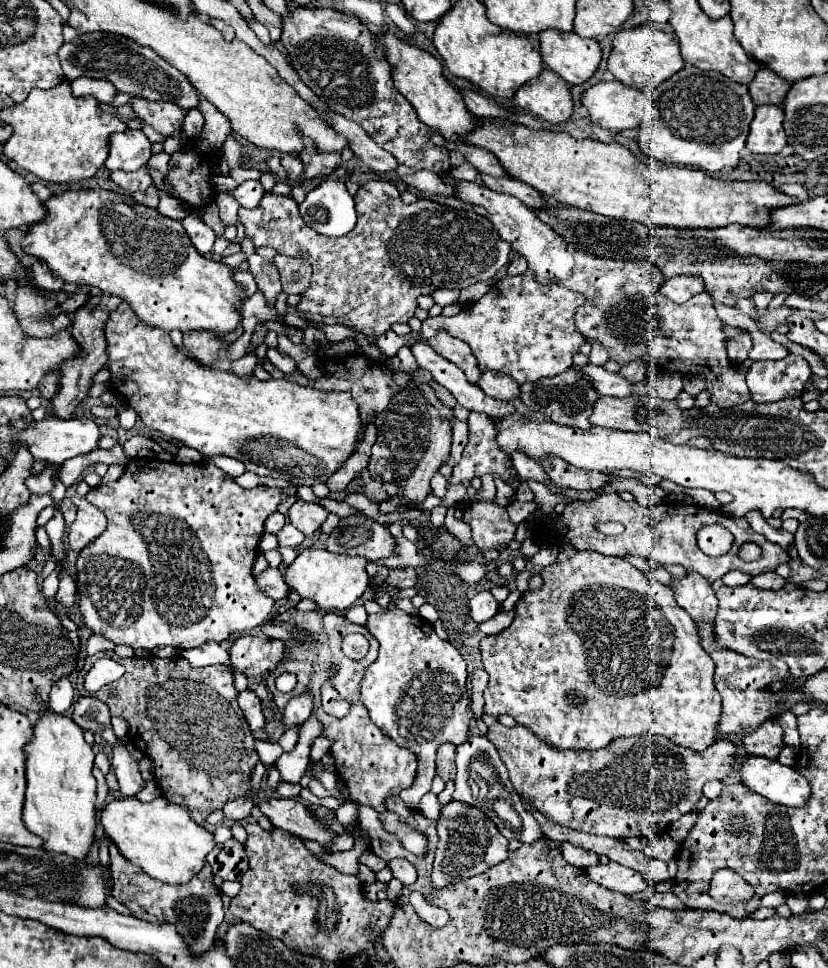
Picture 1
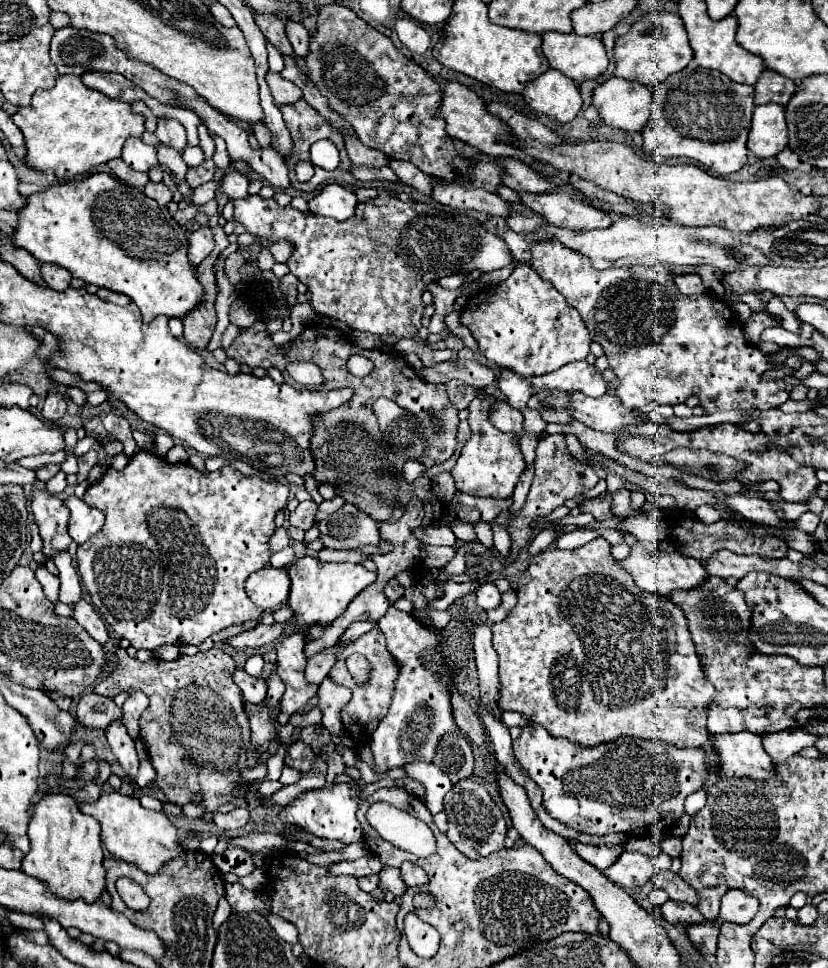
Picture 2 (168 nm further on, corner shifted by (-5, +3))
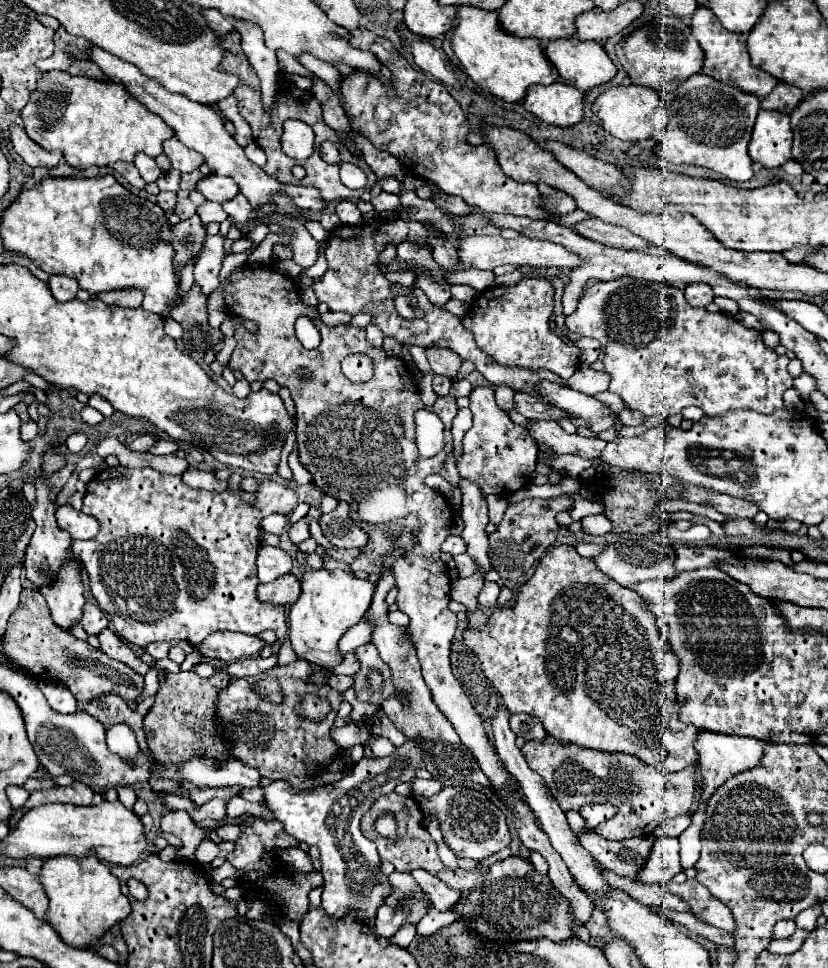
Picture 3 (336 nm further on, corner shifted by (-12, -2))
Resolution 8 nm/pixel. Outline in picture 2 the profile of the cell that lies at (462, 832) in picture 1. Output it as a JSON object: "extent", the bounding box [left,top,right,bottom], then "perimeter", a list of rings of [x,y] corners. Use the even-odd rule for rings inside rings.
{"extent":[445,778,507,858],"perimeter":[[[465,778],[453,784],[451,790],[445,794],[445,812],[449,822],[447,838],[467,858],[483,858],[503,848],[503,840],[507,836],[505,818],[491,794],[479,782]]]}

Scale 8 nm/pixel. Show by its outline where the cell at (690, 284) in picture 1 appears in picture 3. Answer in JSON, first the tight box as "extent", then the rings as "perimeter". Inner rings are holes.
{"extent":[684,283,714,307],"perimeter":[[[690,283],[690,285],[686,285],[684,295],[686,295],[686,301],[692,307],[706,307],[714,299],[712,287],[708,287],[706,283]]]}

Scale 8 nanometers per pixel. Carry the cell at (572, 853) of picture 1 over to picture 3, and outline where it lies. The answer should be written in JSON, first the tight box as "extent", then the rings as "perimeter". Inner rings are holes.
{"extent":[578,831,652,879],"perimeter":[[[592,831],[578,835],[580,843],[584,845],[584,849],[588,849],[598,863],[616,873],[616,875],[624,875],[634,879],[634,875],[640,871],[640,867],[644,865],[650,845],[652,845],[652,837],[632,837],[632,839],[622,839],[622,841],[608,841]]]}

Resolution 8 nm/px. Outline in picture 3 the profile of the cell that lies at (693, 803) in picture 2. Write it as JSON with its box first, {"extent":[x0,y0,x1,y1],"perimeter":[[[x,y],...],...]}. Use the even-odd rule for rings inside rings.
{"extent":[654,815,692,837],"perimeter":[[[682,815],[682,817],[668,819],[666,823],[662,823],[662,827],[660,827],[654,835],[656,835],[656,837],[662,837],[662,835],[678,837],[686,827],[690,827],[690,823],[692,823],[692,815]]]}

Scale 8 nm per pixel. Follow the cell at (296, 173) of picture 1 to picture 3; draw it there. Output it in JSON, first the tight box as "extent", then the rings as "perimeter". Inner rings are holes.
{"extent":[232,19,280,113],"perimeter":[[[232,19],[232,23],[234,29],[242,35],[242,49],[262,81],[262,103],[264,109],[270,113],[274,109],[274,97],[280,73],[276,53],[264,45],[264,33],[260,31],[260,27],[256,27],[254,23],[240,23],[240,19]]]}

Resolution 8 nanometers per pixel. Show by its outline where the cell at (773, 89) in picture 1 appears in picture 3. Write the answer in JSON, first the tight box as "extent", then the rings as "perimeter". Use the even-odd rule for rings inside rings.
{"extent":[762,83,804,113],"perimeter":[[[778,83],[770,95],[762,99],[762,109],[774,109],[774,111],[784,111],[792,113],[792,109],[804,99],[804,91],[788,85],[788,83]]]}

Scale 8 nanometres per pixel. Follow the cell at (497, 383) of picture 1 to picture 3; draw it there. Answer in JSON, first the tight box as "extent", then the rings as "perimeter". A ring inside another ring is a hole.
{"extent":[426,347,462,379],"perimeter":[[[430,347],[430,349],[426,349],[426,357],[428,357],[434,373],[446,375],[450,379],[458,377],[458,371],[462,367],[462,359],[454,351],[448,351],[442,347]]]}

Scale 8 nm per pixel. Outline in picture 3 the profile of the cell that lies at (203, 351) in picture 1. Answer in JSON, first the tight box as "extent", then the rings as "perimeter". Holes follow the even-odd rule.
{"extent":[170,283,212,353],"perimeter":[[[194,283],[182,301],[184,303],[174,307],[170,313],[170,317],[184,327],[184,337],[178,341],[178,345],[186,353],[206,351],[212,343],[212,327],[208,325],[208,297],[202,293],[200,285]]]}

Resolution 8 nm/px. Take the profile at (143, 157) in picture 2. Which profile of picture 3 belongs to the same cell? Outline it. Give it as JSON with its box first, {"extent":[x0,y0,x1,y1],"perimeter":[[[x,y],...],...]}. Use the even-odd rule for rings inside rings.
{"extent":[134,153,162,183],"perimeter":[[[144,153],[136,155],[136,159],[134,159],[134,165],[136,165],[136,169],[140,171],[140,175],[142,175],[142,179],[144,179],[146,183],[152,183],[152,181],[158,181],[158,177],[162,175],[160,167],[156,165],[156,161],[154,161],[152,157],[144,155]]]}

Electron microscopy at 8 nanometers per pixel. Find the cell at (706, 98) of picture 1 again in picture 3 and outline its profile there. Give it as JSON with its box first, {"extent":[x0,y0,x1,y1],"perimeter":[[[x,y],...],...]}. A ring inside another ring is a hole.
{"extent":[662,73,760,181],"perimeter":[[[696,73],[672,93],[670,103],[666,105],[670,109],[670,121],[666,127],[666,137],[662,143],[662,157],[670,163],[688,163],[688,165],[702,165],[708,169],[714,169],[716,173],[732,179],[732,181],[748,181],[752,177],[752,159],[748,155],[748,143],[752,135],[754,121],[760,111],[760,99],[756,95],[744,93],[736,87],[724,85],[718,79],[712,79],[704,73]]]}

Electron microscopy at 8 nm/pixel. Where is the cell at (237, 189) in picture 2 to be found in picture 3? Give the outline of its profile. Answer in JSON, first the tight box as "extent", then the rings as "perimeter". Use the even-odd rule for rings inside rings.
{"extent":[198,175,240,203],"perimeter":[[[208,175],[198,181],[198,191],[208,199],[216,203],[226,203],[228,199],[234,199],[240,189],[232,177],[218,177],[218,175]]]}

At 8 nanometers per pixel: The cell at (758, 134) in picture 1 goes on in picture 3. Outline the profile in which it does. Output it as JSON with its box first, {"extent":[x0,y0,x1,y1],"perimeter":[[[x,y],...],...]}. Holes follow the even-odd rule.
{"extent":[748,111,792,167],"perimeter":[[[760,111],[756,117],[756,125],[752,131],[752,139],[748,145],[748,153],[752,161],[762,167],[780,167],[790,161],[792,149],[792,129],[790,117],[782,111]]]}

